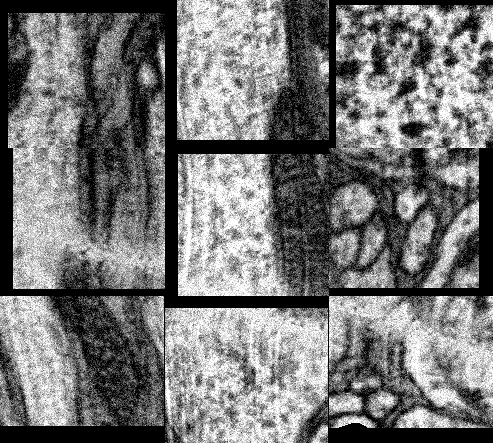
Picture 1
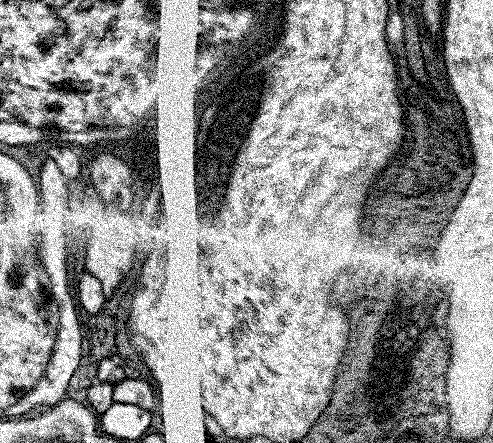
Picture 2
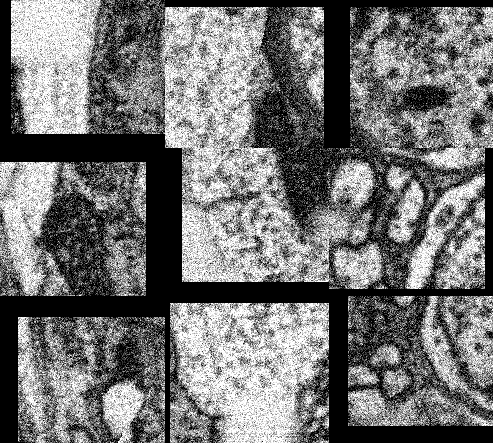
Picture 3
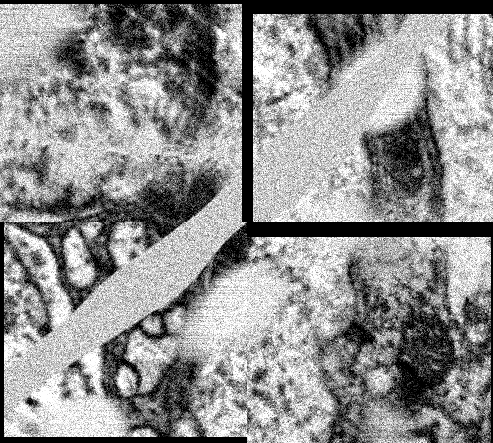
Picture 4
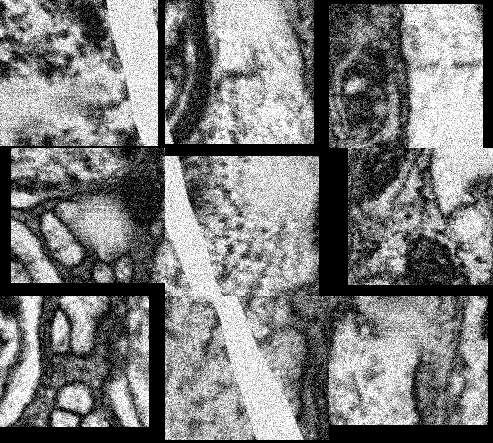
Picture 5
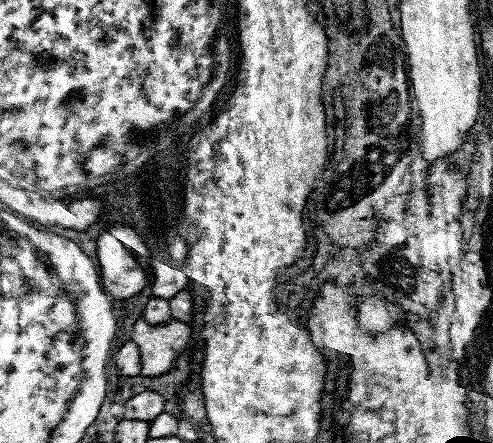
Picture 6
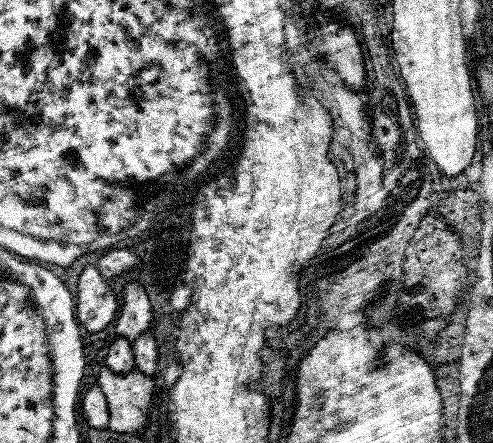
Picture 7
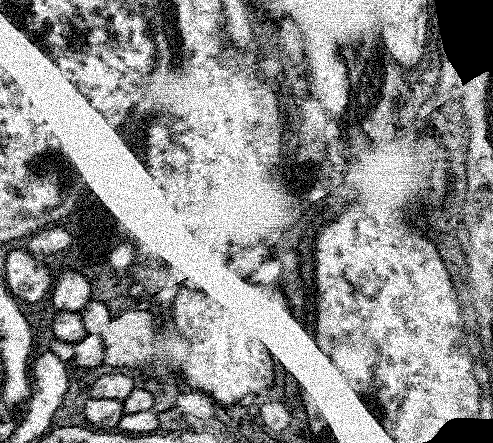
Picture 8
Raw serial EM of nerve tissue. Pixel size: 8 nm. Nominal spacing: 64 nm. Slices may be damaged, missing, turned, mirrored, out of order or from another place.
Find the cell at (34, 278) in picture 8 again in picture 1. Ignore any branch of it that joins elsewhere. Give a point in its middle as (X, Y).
(415, 252)

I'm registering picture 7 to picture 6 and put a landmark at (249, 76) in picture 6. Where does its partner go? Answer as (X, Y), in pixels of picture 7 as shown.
(256, 130)

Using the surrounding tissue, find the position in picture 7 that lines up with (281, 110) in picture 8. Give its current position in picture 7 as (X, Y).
(333, 195)

